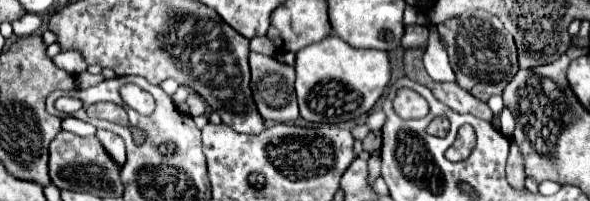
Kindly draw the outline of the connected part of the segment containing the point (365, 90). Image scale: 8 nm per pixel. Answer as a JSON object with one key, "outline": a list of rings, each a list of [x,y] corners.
{"outline":[[[336,35],[296,53],[296,95],[306,121],[338,125],[368,113],[390,83],[392,65],[386,51],[356,49]]]}

